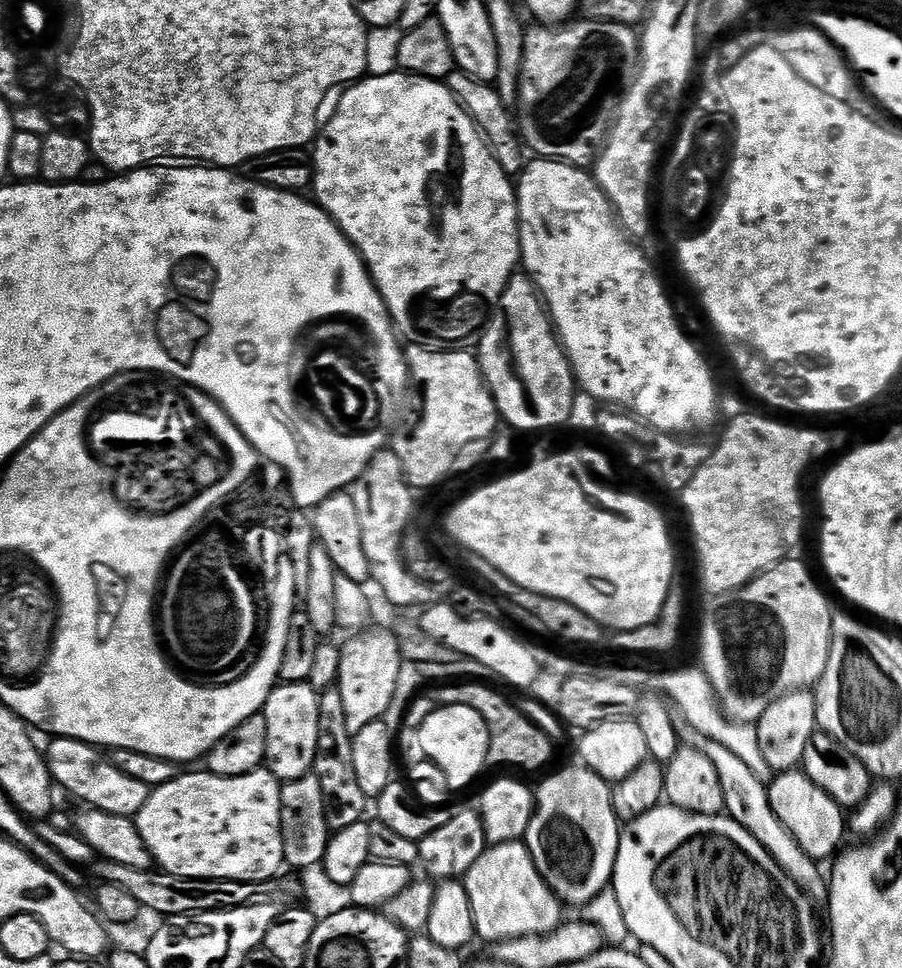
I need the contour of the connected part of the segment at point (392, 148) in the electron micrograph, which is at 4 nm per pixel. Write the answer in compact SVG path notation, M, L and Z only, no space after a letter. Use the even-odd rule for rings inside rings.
M403 70L395 71L384 72L381 76L365 75L356 83L347 85L339 93L341 94L340 101L337 102L332 117L329 120L327 117L323 121L314 141L314 147L311 149L310 159L312 161L312 188L316 203L344 231L344 237L360 253L364 267L368 269L368 275L372 277L372 283L376 285L380 297L384 299L384 305L388 307L388 315L392 317L393 325L398 329L401 337L408 338L411 337L412 332L424 332L423 323L416 321L426 314L434 314L438 311L438 306L444 306L440 304L453 304L457 314L464 320L472 320L476 316L474 309L464 305L464 300L468 304L476 300L477 310L486 311L485 313L489 311L490 306L499 304L510 278L517 275L520 264L520 215L516 205L513 177L507 176L502 166L498 166L498 158L494 158L494 154L488 149L488 143L476 129L476 123L456 101L447 83L426 80Z

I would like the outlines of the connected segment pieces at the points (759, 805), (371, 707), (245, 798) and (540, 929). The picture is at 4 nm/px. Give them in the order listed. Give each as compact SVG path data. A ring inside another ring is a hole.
M673 715L673 720L681 741L687 747L706 754L706 758L710 758L710 762L714 762L714 770L718 770L718 779L722 781L724 812L766 849L770 858L774 858L774 862L778 862L778 866L782 866L782 870L788 877L796 881L808 893L809 900L813 902L827 901L829 881L826 879L825 873L824 876L820 873L821 865L814 858L810 858L810 854L806 854L806 850L802 850L802 846L798 846L794 834L790 834L790 830L786 830L786 826L782 826L778 814L774 814L774 806L770 806L768 797L768 784L760 780L758 774L754 774L754 770L750 770L750 766L746 766L746 762L738 759L731 750L726 750L726 746L721 746L719 742L714 742L714 738L706 738L706 734L694 730L694 726L690 726L683 716Z
M364 630L353 635L349 639L352 641L340 648L338 689L346 712L346 727L352 734L362 730L362 726L370 726L370 722L383 720L387 707L394 698L402 667L402 657L395 635L391 631L372 631Z
M267 767L242 774L242 778L222 778L206 770L177 774L170 782L151 789L146 806L135 816L136 829L150 850L159 871L190 880L233 880L264 883L275 880L285 867L282 854L282 782Z
M523 842L494 844L485 848L482 858L478 858L478 862L474 862L474 866L470 866L468 873L462 877L462 883L466 894L470 894L470 910L474 910L476 935L481 941L495 942L530 934L546 934L555 930L565 919L566 913L560 899L554 894L554 890L550 890L542 874L538 874L538 866L528 853L527 844Z

